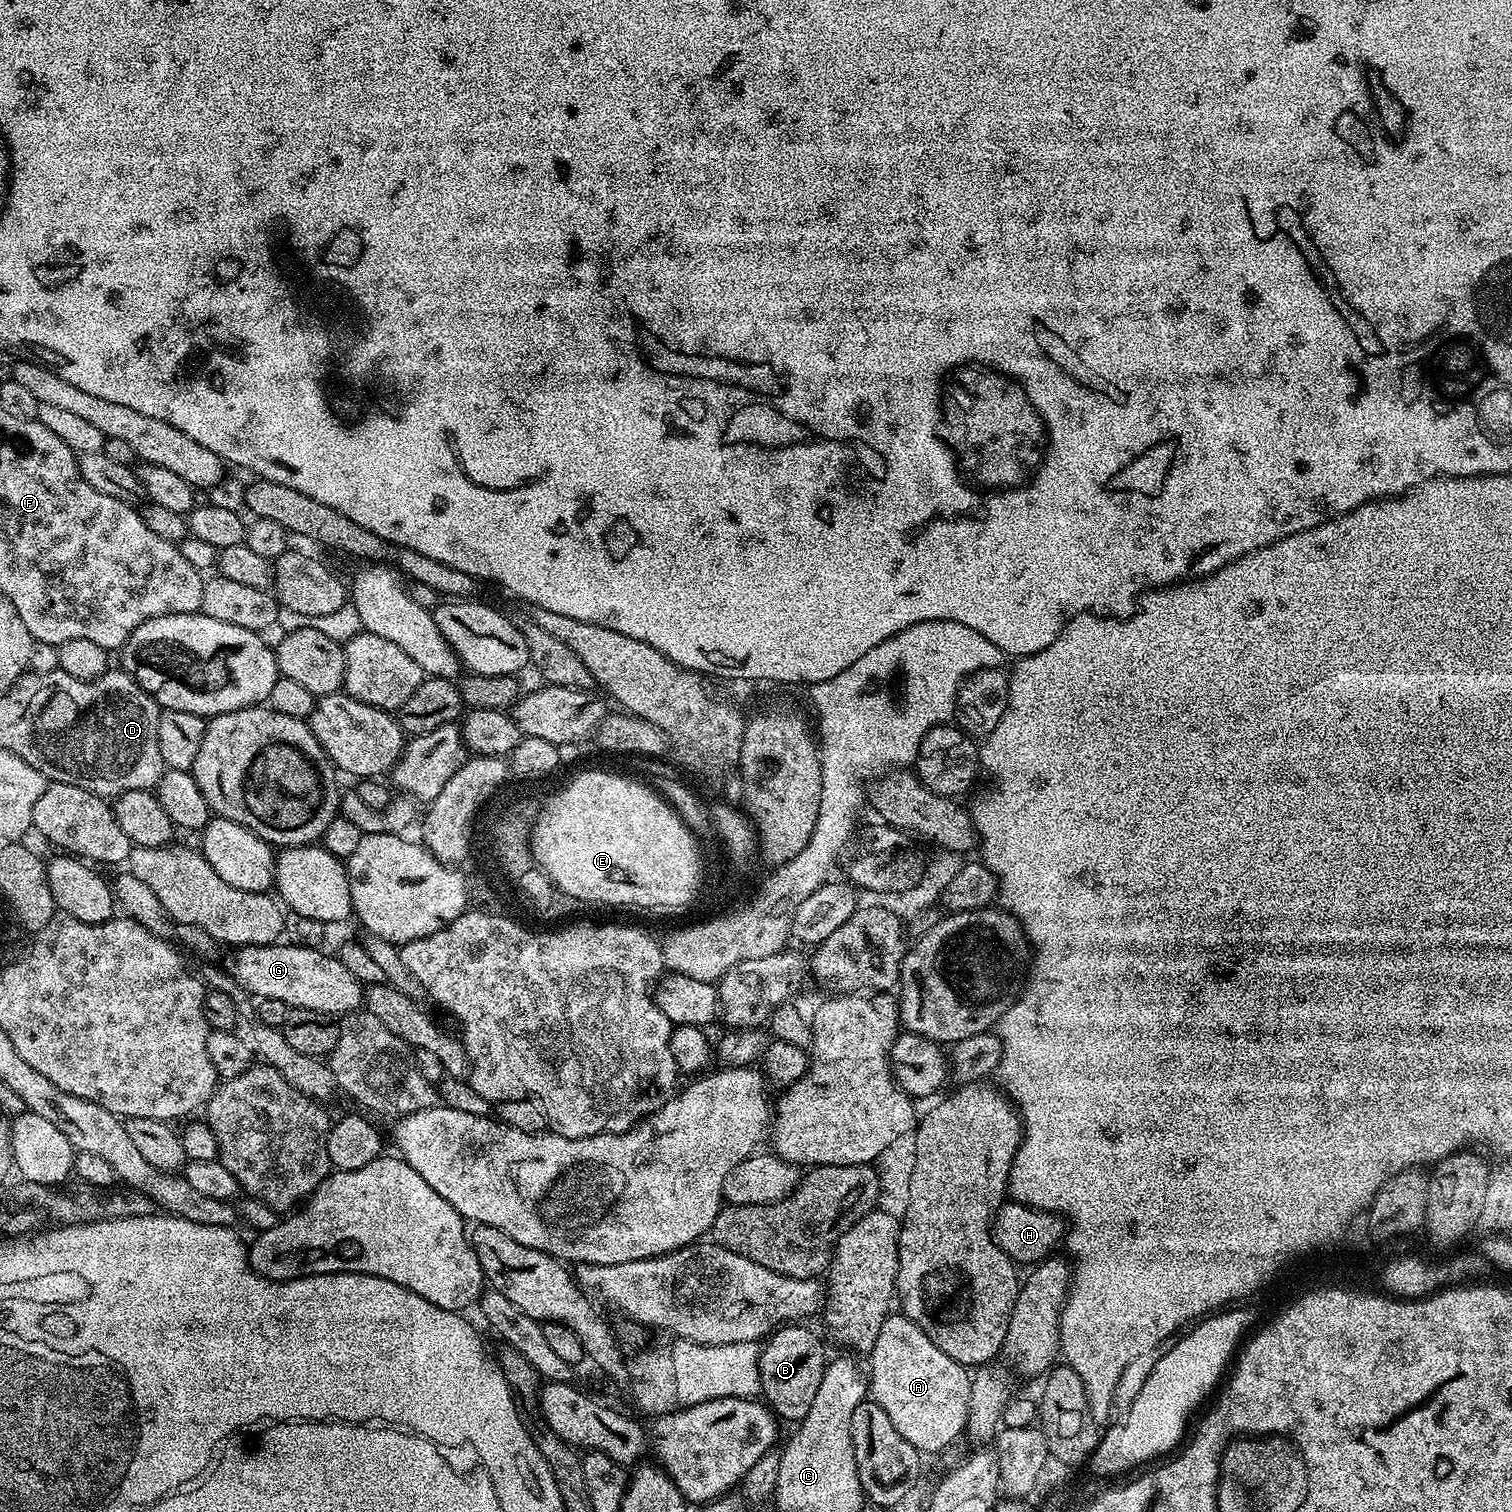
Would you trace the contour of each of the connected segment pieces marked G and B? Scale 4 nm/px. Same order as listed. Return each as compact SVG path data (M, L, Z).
M287 942L274 944L246 944L235 949L232 956L230 971L242 987L260 1000L278 998L278 1002L286 1002L289 1010L301 1008L329 1014L347 1014L355 1012L362 1004L362 985L360 981L346 970L346 966L335 955L320 948L303 948Z
M781 1326L763 1341L760 1350L760 1390L769 1408L781 1421L802 1422L818 1394L826 1367L824 1344L808 1326Z

